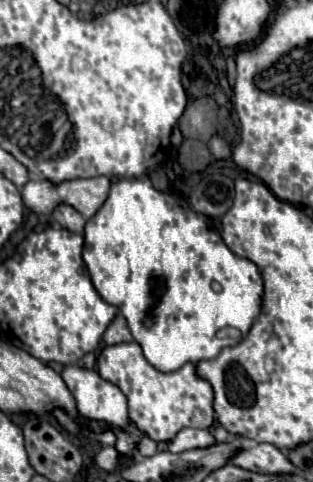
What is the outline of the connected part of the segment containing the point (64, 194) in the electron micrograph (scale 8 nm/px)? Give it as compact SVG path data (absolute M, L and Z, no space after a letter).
M104 176L96 178L74 178L60 184L48 180L28 180L22 188L24 204L36 214L52 214L58 204L76 208L84 218L92 218L104 204L110 190L110 180Z

